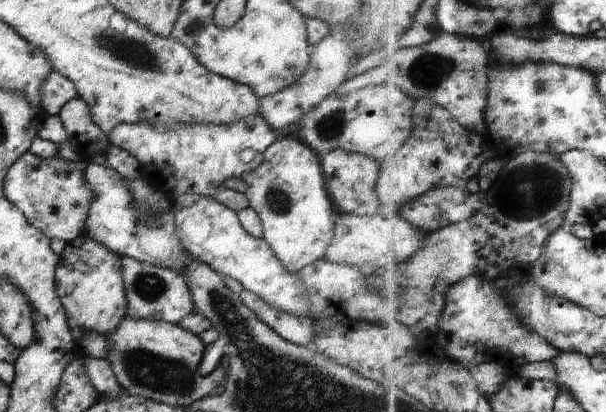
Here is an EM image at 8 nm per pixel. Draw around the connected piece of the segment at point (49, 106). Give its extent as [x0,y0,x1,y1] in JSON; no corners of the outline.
[40,71,76,116]

